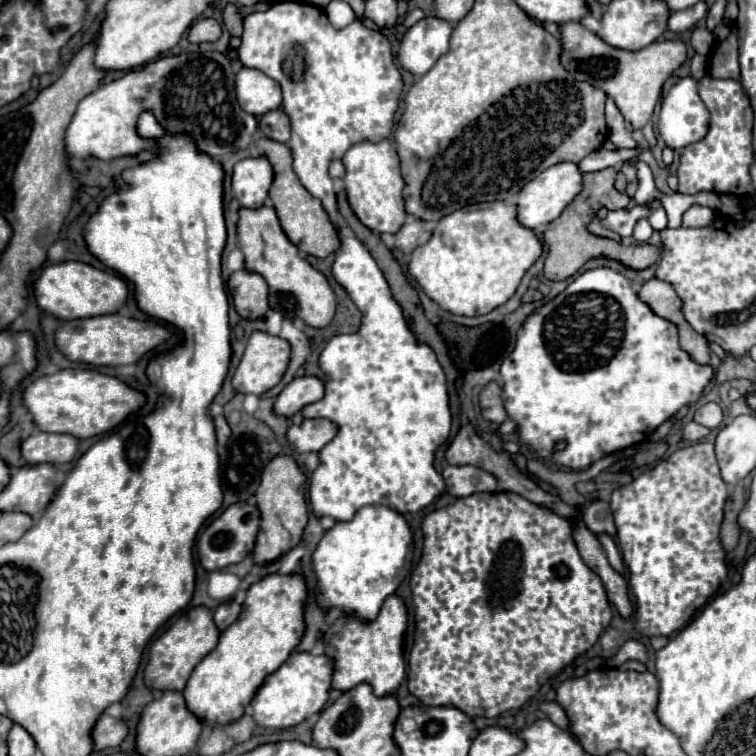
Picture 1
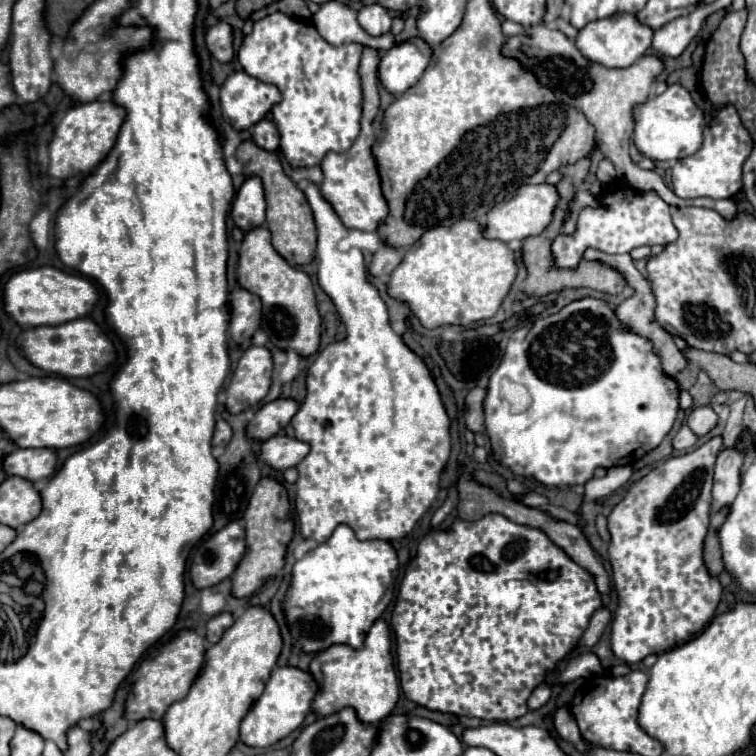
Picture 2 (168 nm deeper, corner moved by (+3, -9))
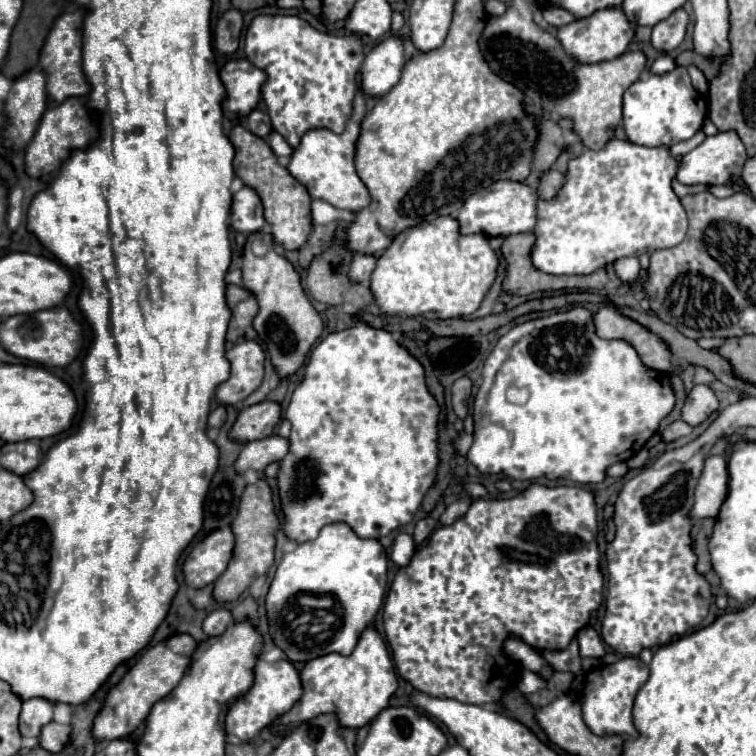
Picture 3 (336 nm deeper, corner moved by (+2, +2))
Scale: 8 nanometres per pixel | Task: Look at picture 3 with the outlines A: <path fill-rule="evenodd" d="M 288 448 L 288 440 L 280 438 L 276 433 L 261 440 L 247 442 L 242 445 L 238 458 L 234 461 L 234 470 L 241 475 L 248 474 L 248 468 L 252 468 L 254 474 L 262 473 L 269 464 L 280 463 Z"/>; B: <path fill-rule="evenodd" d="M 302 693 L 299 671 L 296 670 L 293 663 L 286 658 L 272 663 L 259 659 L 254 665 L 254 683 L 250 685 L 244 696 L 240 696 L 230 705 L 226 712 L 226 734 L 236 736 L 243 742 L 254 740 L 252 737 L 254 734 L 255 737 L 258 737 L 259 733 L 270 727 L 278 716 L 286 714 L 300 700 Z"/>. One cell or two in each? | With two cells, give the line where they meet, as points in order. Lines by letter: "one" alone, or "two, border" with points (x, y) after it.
A: one
B: one

